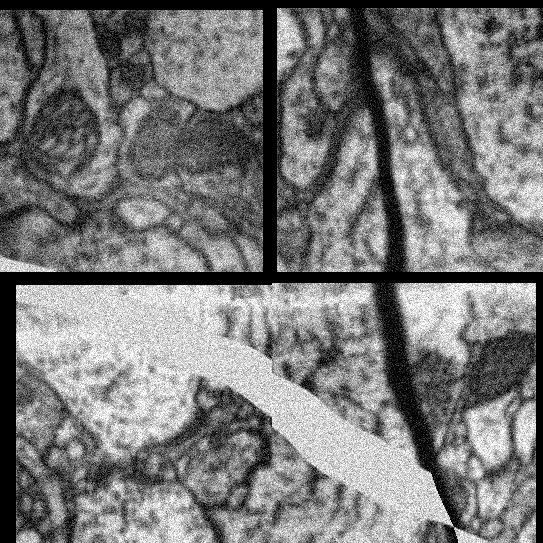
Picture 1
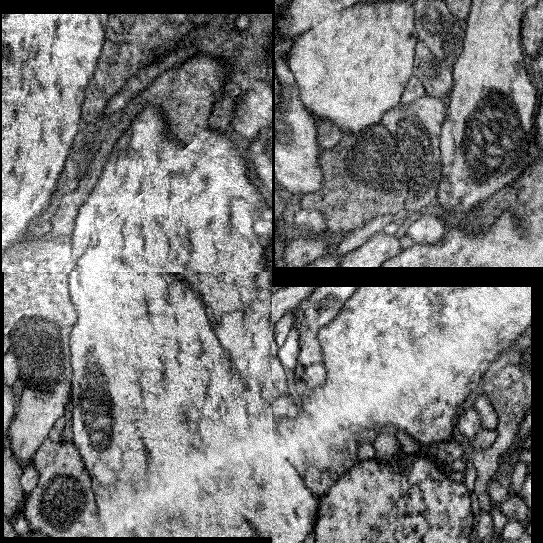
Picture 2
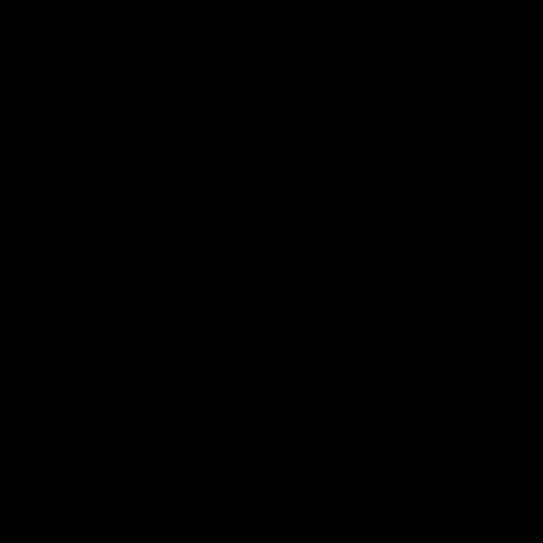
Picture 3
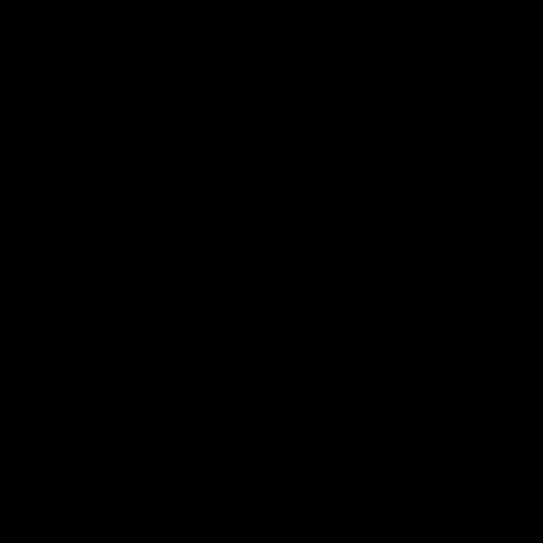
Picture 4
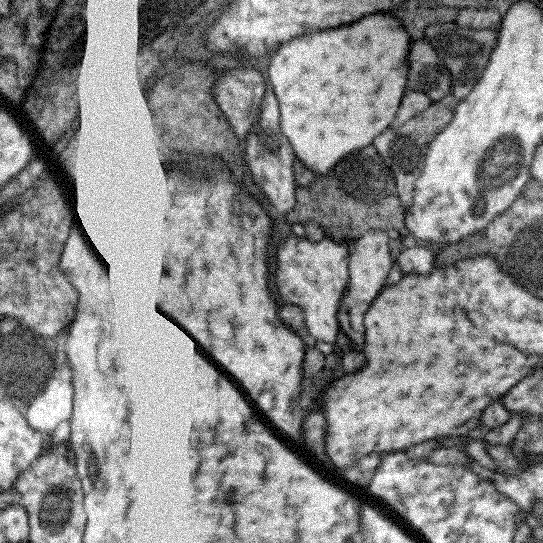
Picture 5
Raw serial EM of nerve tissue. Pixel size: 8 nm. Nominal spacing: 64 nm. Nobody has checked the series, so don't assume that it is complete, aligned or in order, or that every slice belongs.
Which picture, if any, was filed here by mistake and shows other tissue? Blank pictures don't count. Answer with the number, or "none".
none

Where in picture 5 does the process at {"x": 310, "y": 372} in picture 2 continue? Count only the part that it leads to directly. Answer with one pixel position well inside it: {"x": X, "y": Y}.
{"x": 354, "y": 362}

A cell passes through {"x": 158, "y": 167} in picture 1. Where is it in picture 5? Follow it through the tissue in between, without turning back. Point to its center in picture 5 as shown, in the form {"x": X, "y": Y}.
{"x": 405, "y": 148}

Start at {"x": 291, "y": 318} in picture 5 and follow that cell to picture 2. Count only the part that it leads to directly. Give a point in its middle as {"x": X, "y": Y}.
{"x": 277, "y": 304}

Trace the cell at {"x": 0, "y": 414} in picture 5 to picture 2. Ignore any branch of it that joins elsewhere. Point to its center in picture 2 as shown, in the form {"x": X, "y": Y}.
{"x": 11, "y": 500}

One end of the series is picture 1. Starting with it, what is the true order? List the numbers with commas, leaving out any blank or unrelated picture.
1, 2, 5

